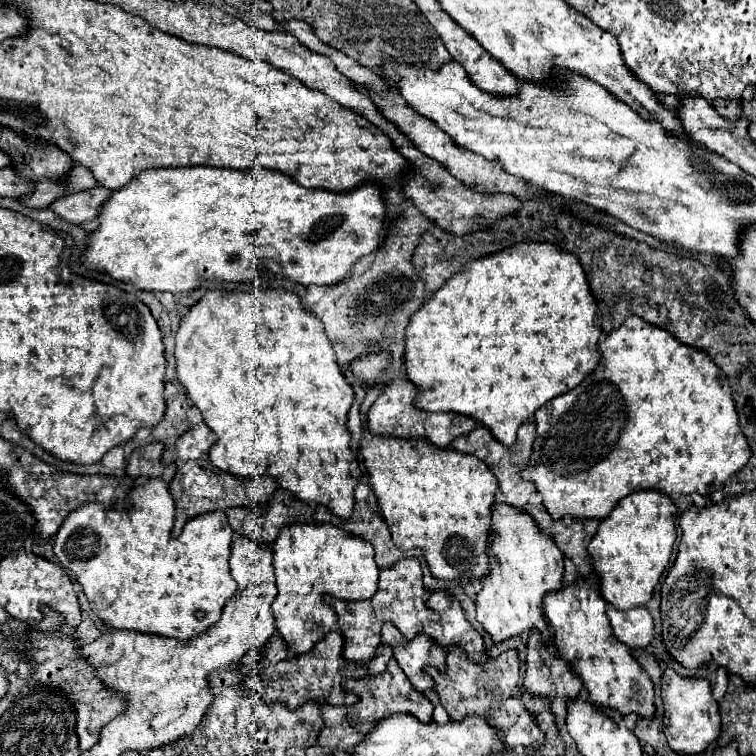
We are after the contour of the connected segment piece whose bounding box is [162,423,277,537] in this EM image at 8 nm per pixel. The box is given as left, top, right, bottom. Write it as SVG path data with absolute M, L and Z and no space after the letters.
M199 423L191 427L185 435L177 439L177 443L165 449L162 461L165 464L175 463L177 471L171 481L171 493L175 497L177 513L175 513L175 525L173 525L173 537L181 533L183 525L207 511L213 509L229 509L239 505L253 505L253 507L265 507L271 493L277 489L277 481L273 477L257 477L257 479L239 479L235 475L229 475L227 471L221 471L217 467L209 469L209 445L214 444L217 437L205 423Z

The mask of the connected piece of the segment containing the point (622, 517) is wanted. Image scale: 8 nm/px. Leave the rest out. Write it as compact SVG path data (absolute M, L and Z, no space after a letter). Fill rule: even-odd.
M635 491L617 503L617 507L609 513L609 519L603 519L595 537L589 543L589 553L593 559L593 567L601 577L601 595L615 605L617 609L641 607L653 597L653 589L659 583L663 571L667 569L673 553L673 545L677 539L675 531L675 515L677 507L671 497L661 495L661 491Z

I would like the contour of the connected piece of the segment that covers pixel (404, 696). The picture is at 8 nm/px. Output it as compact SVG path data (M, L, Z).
M395 659L389 661L389 665L387 665L387 669L383 673L371 675L371 677L365 677L365 679L357 679L351 691L359 697L359 701L349 707L347 719L349 719L349 723L351 723L351 727L355 731L361 731L365 735L369 731L373 731L377 721L383 719L385 715L411 713L413 717L417 717L423 723L429 723L431 717L433 717L433 703L423 693L417 693L417 689L409 683L407 675L399 667L399 663L395 663Z

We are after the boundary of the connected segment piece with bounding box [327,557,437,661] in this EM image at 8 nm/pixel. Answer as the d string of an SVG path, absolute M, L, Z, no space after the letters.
M407 557L407 559L401 559L397 561L395 565L391 567L385 567L381 569L381 575L379 575L379 589L377 593L371 597L371 599L365 599L365 601L355 601L355 603L347 603L345 599L335 599L335 601L329 601L327 597L327 603L333 605L337 617L339 617L339 629L341 629L341 635L345 637L345 649L343 649L343 655L351 661L367 661L375 655L375 649L379 645L379 635L381 635L381 627L385 621L393 621L397 625L397 629L403 633L405 639L413 639L417 633L421 633L421 627L425 621L435 621L435 613L427 607L425 603L425 585L423 585L423 575L421 575L421 565L417 561L417 557Z

